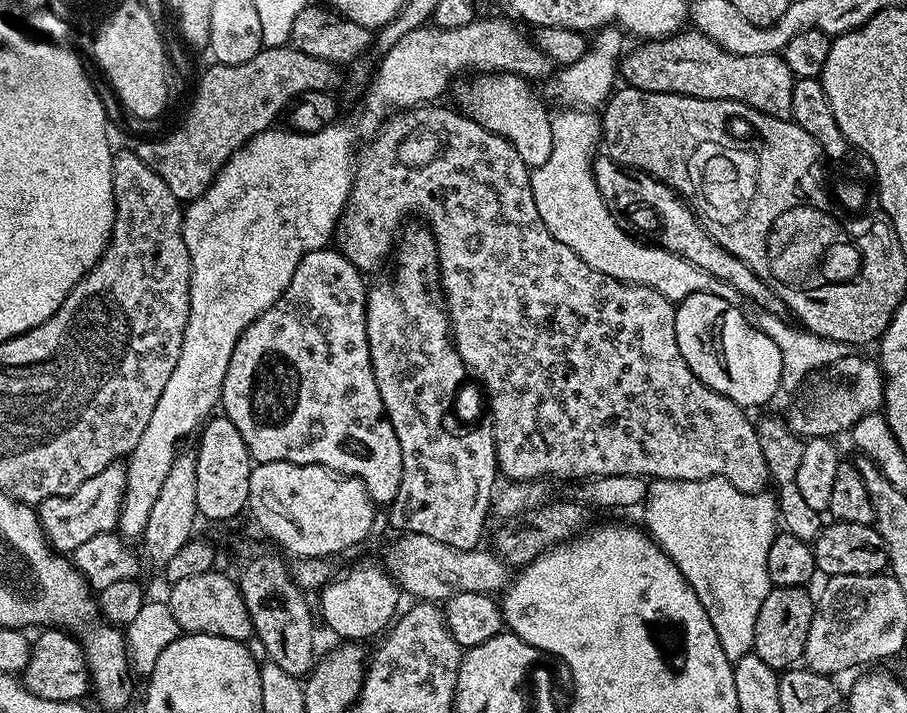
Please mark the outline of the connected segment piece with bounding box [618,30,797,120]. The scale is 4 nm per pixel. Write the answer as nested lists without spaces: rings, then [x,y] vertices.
[[[681,30],[659,40],[637,44],[640,44],[637,48],[629,47],[623,53],[618,64],[619,75],[627,87],[703,100],[733,100],[779,120],[792,119],[790,101],[797,77],[786,66],[783,55],[775,52],[730,54],[730,50],[722,50],[718,42],[695,30]]]

